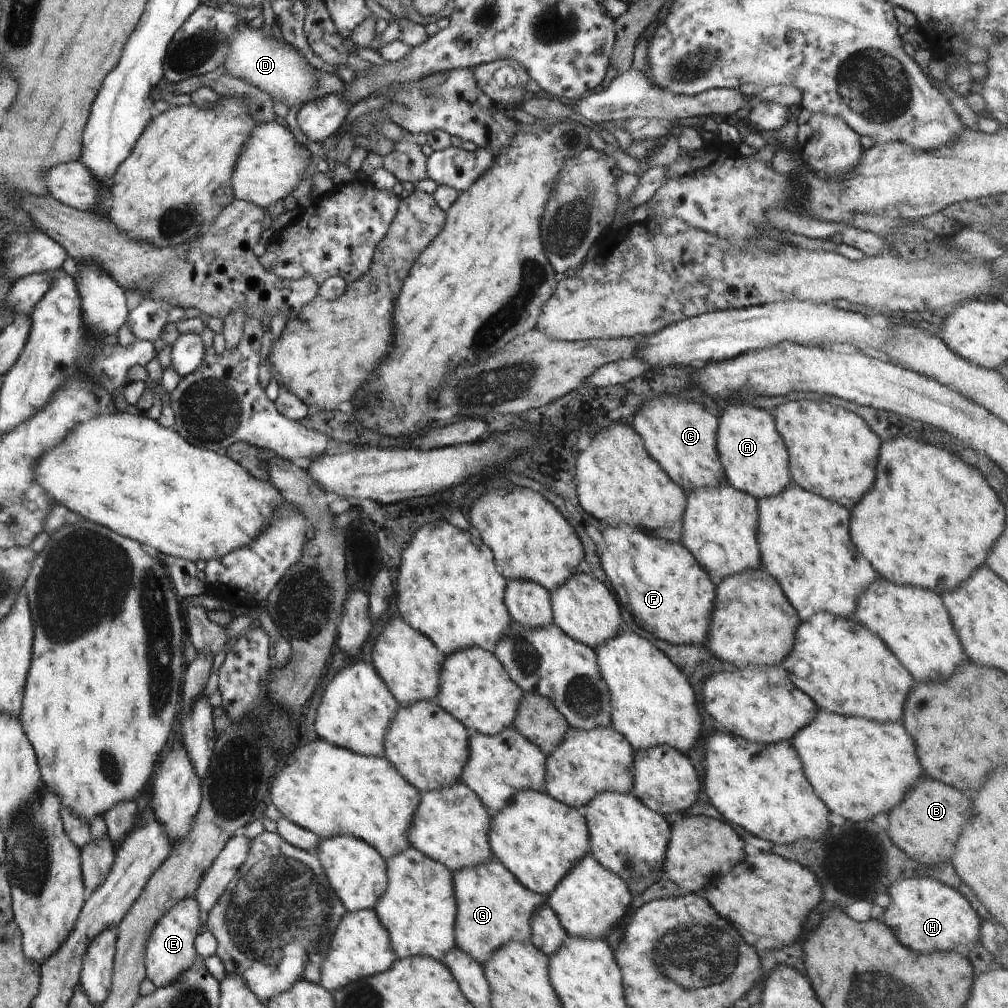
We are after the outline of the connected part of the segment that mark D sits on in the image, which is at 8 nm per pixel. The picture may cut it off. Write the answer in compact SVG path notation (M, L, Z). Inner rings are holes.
M245 24L245 27L233 38L231 41L231 53L225 58L225 62L221 65L219 70L228 69L230 75L238 76L252 83L265 93L270 93L271 97L281 98L286 100L287 106L305 105L318 97L315 96L315 82L316 77L313 73L316 69L311 67L307 60L287 43L280 44L276 40L270 40L263 34L262 28L254 30Z

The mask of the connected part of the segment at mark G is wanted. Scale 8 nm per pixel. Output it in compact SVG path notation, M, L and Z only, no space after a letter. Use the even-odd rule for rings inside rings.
M499 861L453 871L453 887L457 902L455 946L482 966L495 951L510 941L528 943L531 940L531 918L547 897L528 890Z

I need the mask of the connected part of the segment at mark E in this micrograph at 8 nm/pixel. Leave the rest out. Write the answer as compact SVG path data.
M187 898L178 901L154 927L150 942L147 943L145 966L148 970L148 980L156 985L156 988L162 988L172 985L177 981L200 956L196 953L194 939L203 932L200 918L200 907L198 901L193 898Z

